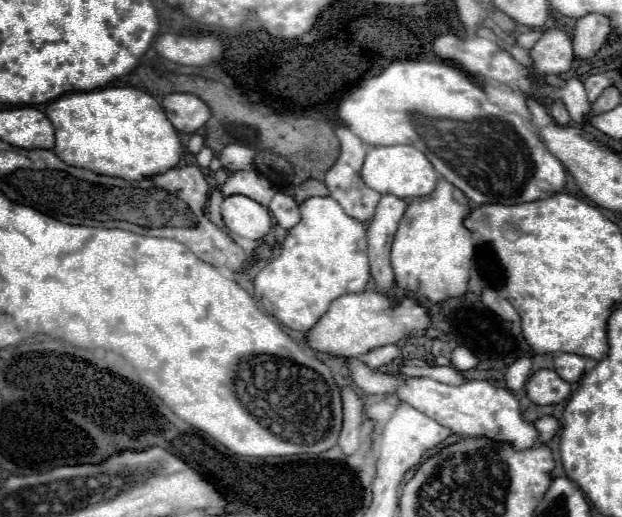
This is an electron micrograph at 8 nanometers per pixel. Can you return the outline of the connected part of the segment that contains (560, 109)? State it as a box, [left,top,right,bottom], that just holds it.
[550,102,570,126]

